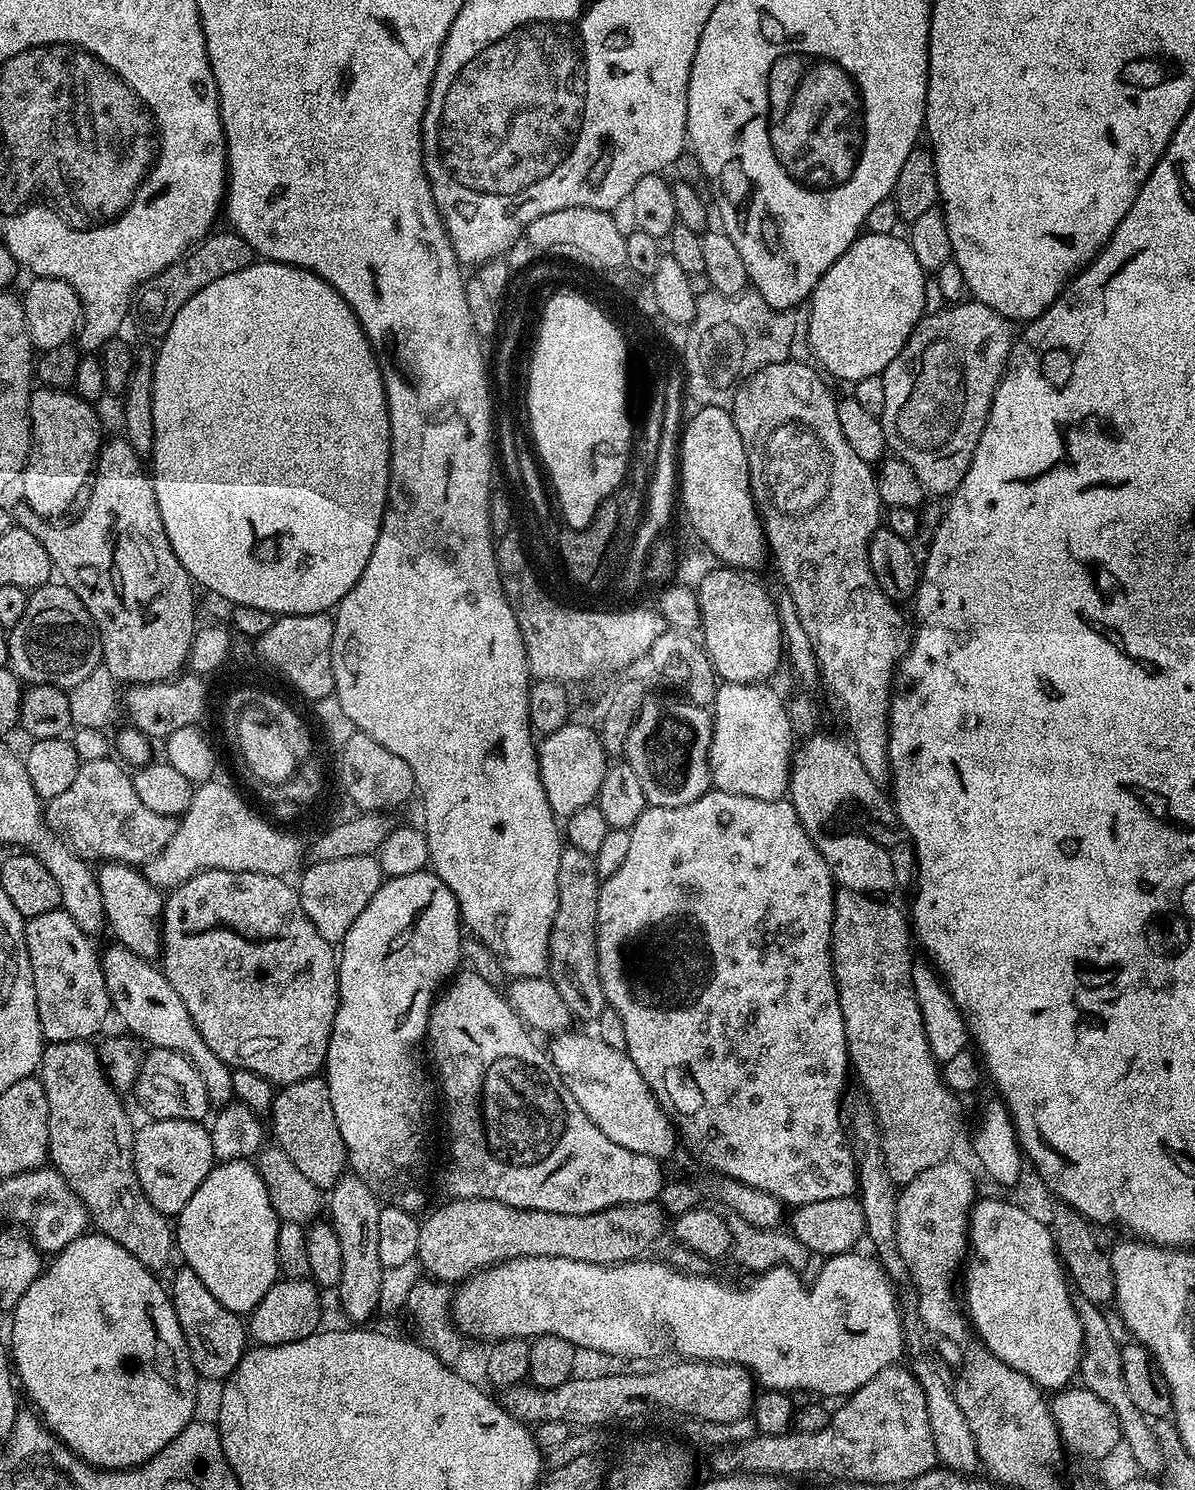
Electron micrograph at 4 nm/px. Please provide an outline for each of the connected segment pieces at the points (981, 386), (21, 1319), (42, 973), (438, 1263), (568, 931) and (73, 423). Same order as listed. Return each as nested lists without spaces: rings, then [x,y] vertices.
[[[975,298],[944,307],[940,313],[920,317],[894,362],[882,373],[886,406],[880,424],[884,427],[884,437],[891,455],[906,462],[906,466],[918,474],[918,482],[922,482],[925,493],[947,497],[962,482],[978,446],[978,438],[982,438],[996,388],[1008,366],[1008,355],[1014,343],[1012,328],[1005,316]]]
[[[85,1234],[74,1242],[70,1242],[55,1253],[52,1265],[50,1263],[41,1271],[37,1279],[30,1284],[21,1300],[11,1310],[12,1344],[10,1343],[10,1360],[14,1365],[15,1375],[18,1377],[19,1387],[32,1399],[31,1407],[38,1413],[44,1427],[59,1437],[69,1451],[75,1453],[81,1460],[92,1465],[93,1468],[105,1470],[123,1470],[137,1468],[147,1460],[153,1460],[171,1440],[182,1434],[185,1426],[197,1415],[196,1412],[196,1384],[198,1377],[192,1366],[192,1359],[188,1353],[188,1343],[184,1340],[182,1330],[178,1326],[178,1318],[174,1314],[172,1297],[169,1289],[159,1284],[157,1277],[134,1254],[122,1250],[118,1242],[109,1236],[99,1234]]]
[[[61,907],[29,919],[24,925],[24,937],[45,1041],[91,1041],[104,1019],[110,1016],[102,960],[92,949],[93,941]]]
[[[452,1198],[449,1201],[449,1204],[434,1209],[428,1217],[420,1220],[416,1251],[419,1267],[431,1279],[445,1282],[463,1282],[477,1272],[514,1258],[574,1258],[574,1262],[590,1262],[605,1266],[618,1264],[622,1258],[636,1258],[647,1253],[644,1251],[652,1242],[663,1232],[667,1233],[670,1228],[670,1217],[660,1205],[659,1199],[641,1204],[606,1206],[601,1212],[590,1214],[558,1214],[546,1210],[515,1208],[497,1200]]]
[[[561,847],[558,858],[558,910],[554,914],[548,939],[546,972],[558,994],[562,994],[562,1002],[566,1002],[577,1021],[594,1022],[602,1010],[608,1007],[608,999],[602,990],[596,949],[596,919],[601,883],[602,878],[596,872],[593,857],[582,854],[582,850]]]
[[[37,387],[30,398],[28,417],[32,419],[32,449],[24,472],[20,475],[18,489],[24,497],[23,503],[28,504],[35,514],[47,518],[58,518],[76,500],[80,491],[85,491],[94,465],[100,455],[102,435],[100,436],[100,416],[95,412],[89,401],[76,395],[75,391],[63,388]]]

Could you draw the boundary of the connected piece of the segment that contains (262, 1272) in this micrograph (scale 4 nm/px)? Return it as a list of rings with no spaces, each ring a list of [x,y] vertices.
[[[225,1160],[217,1163],[206,1174],[202,1186],[194,1190],[194,1198],[186,1202],[180,1215],[174,1220],[174,1244],[184,1255],[183,1263],[202,1278],[206,1290],[226,1306],[226,1310],[237,1314],[250,1314],[266,1298],[266,1290],[274,1286],[280,1276],[278,1266],[278,1230],[282,1221],[276,1215],[266,1190],[259,1167],[248,1160]]]

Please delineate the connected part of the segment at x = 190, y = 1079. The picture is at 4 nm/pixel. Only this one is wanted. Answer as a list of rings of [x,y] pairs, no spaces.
[[[152,1048],[140,1061],[140,1075],[136,1077],[134,1093],[145,1117],[152,1120],[203,1121],[210,1109],[208,1091],[198,1070],[182,1054],[165,1048]]]

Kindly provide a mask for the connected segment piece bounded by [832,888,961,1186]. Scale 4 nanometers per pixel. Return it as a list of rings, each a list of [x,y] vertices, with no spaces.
[[[840,888],[835,893],[836,901],[834,902],[834,918],[832,919],[832,973],[836,979],[836,989],[838,990],[838,998],[840,999],[840,1005],[842,1006],[842,1018],[844,1019],[844,1029],[846,1030],[846,1042],[848,1043],[848,1059],[854,1065],[854,1072],[860,1075],[860,1082],[864,1086],[865,1092],[868,1094],[866,1097],[867,1103],[870,1105],[872,1112],[876,1116],[876,1127],[880,1129],[880,1155],[884,1158],[884,1165],[888,1171],[888,1177],[892,1179],[893,1184],[897,1186],[903,1186],[909,1184],[914,1178],[918,1178],[918,1174],[922,1174],[922,1170],[926,1170],[932,1164],[937,1164],[943,1160],[949,1159],[953,1155],[952,1147],[956,1144],[956,1135],[960,1132],[960,1100],[961,1097],[957,1093],[952,1092],[947,1086],[944,1085],[944,1077],[942,1075],[941,1065],[934,1058],[934,1054],[930,1050],[930,1044],[926,1042],[926,1030],[924,1029],[924,1023],[922,1022],[922,1014],[920,1013],[920,1007],[916,1001],[916,995],[914,994],[914,986],[912,985],[912,965],[914,963],[914,957],[912,957],[912,944],[914,948],[914,940],[910,935],[910,924],[904,916],[895,908],[892,904],[883,904],[883,899],[877,898],[875,895],[867,892],[855,892],[849,888]]]

